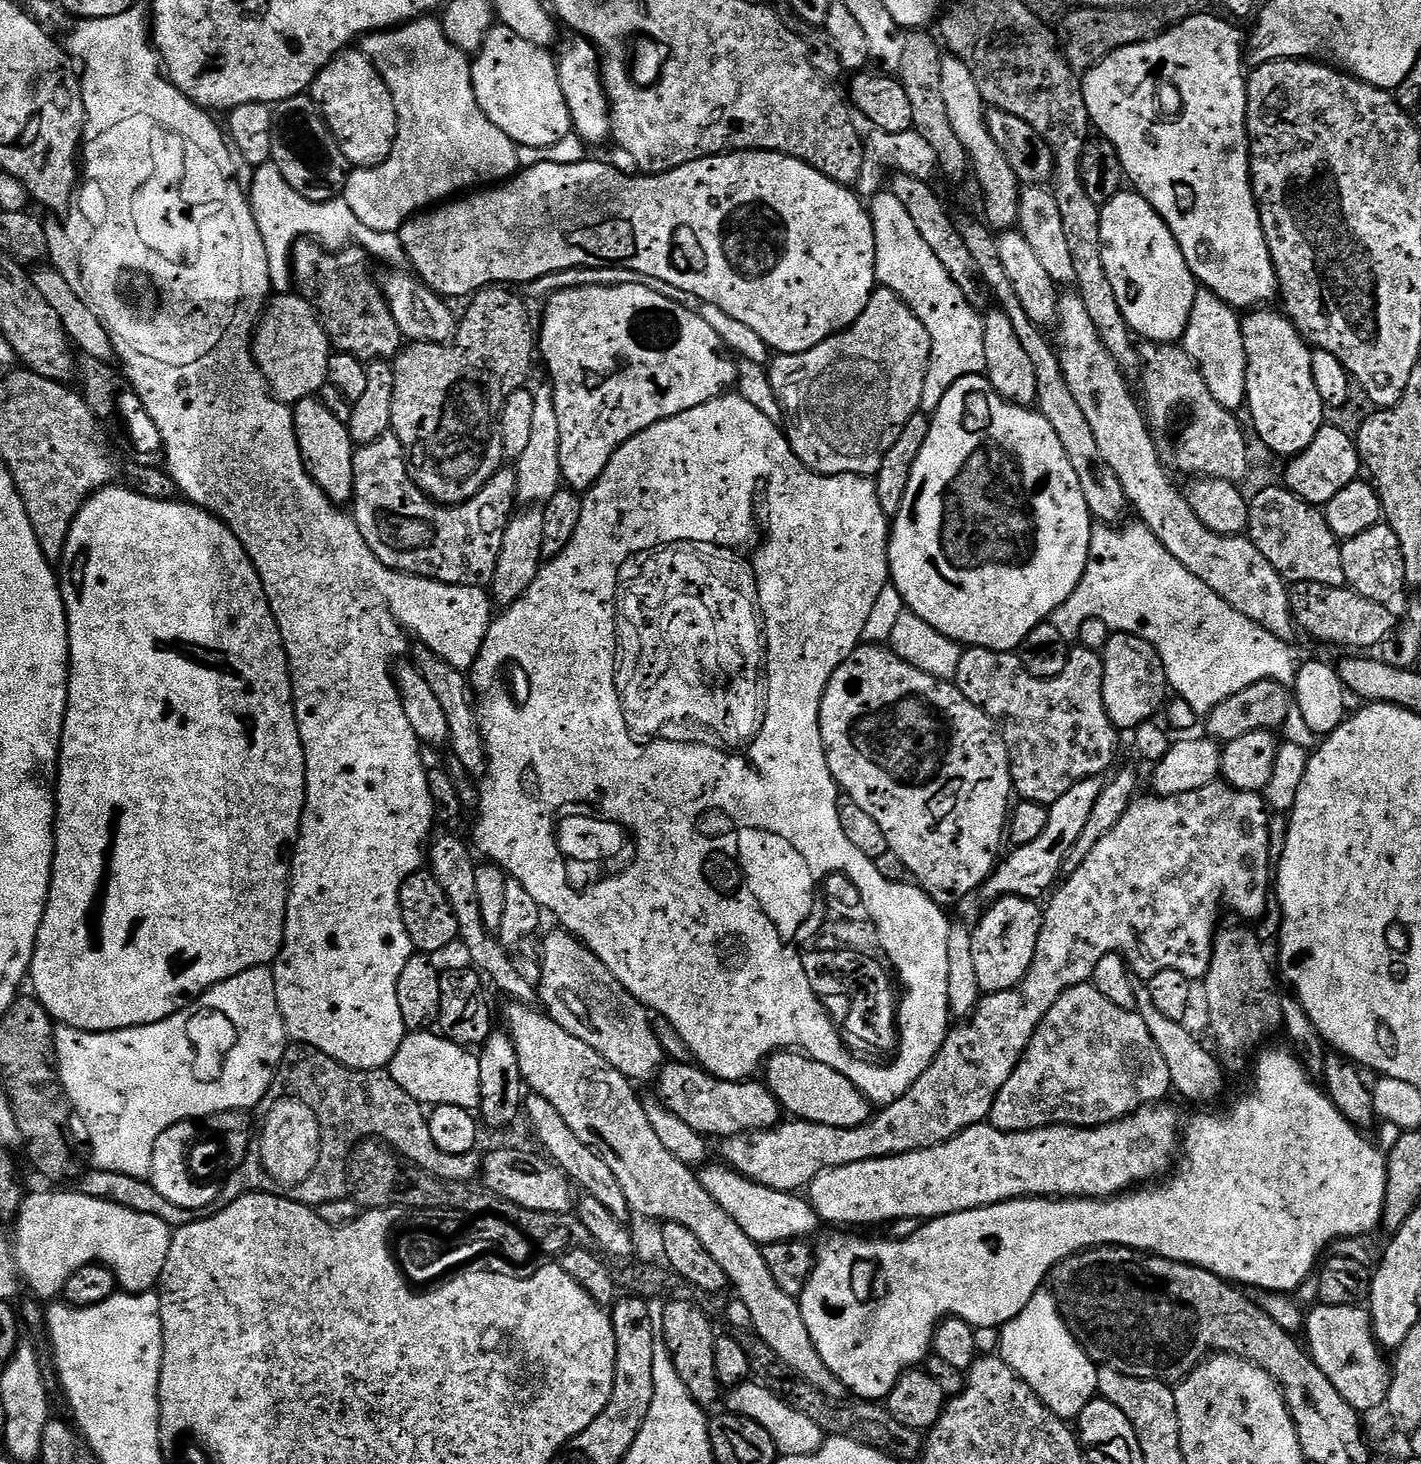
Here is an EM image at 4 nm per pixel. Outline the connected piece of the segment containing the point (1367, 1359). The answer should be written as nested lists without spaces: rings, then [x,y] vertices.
[[[1317,1303],[1304,1317],[1302,1336],[1306,1341],[1306,1351],[1318,1370],[1322,1370],[1322,1374],[1334,1382],[1334,1390],[1346,1398],[1351,1408],[1367,1414],[1387,1401],[1392,1369],[1389,1357],[1384,1357],[1387,1356],[1385,1349],[1376,1341],[1372,1314],[1367,1307]]]

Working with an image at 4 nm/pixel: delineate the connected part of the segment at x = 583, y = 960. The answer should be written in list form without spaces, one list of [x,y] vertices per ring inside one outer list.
[[[567,930],[559,931],[543,937],[542,951],[538,957],[542,970],[542,978],[538,985],[538,1000],[541,1005],[544,1003],[543,1011],[551,1020],[558,1022],[562,1030],[574,1034],[574,1038],[582,1038],[586,1046],[598,1050],[598,1054],[602,1054],[602,1058],[606,1058],[606,1062],[610,1062],[610,1066],[614,1066],[614,1070],[618,1070],[626,1079],[633,1082],[648,1079],[651,1081],[666,1060],[664,1048],[656,1037],[655,1026],[652,1025],[653,1017],[643,1004],[638,1003],[620,985],[618,978],[610,974],[608,967],[577,936],[573,936]]]

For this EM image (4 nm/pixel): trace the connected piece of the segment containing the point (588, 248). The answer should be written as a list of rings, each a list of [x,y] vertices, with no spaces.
[[[747,151],[730,152],[723,156],[703,156],[700,160],[678,166],[673,172],[635,176],[624,176],[608,163],[600,161],[599,164],[591,158],[579,160],[576,164],[546,162],[525,167],[519,175],[501,183],[499,187],[488,186],[477,191],[476,194],[473,200],[470,198],[471,195],[464,194],[459,198],[449,199],[431,210],[425,210],[413,216],[411,220],[407,220],[399,231],[411,271],[426,287],[445,298],[453,298],[452,296],[468,298],[489,286],[516,286],[512,284],[525,286],[544,275],[571,268],[594,268],[597,267],[598,261],[607,262],[617,268],[625,268],[670,282],[670,286],[678,286],[678,290],[686,290],[686,294],[694,294],[703,304],[713,304],[718,306],[718,310],[726,310],[730,318],[735,318],[745,326],[750,326],[750,330],[755,330],[758,338],[762,338],[762,342],[766,342],[766,346],[773,353],[798,354],[818,346],[828,336],[834,336],[849,328],[862,314],[862,310],[866,310],[872,293],[878,287],[876,239],[872,217],[865,201],[851,187],[834,182],[806,162],[783,156],[780,152]]]

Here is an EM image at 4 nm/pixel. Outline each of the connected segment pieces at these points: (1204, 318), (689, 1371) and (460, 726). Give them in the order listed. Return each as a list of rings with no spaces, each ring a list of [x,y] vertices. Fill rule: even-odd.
[[[1207,290],[1197,291],[1194,306],[1190,310],[1190,322],[1184,331],[1182,347],[1186,354],[1198,366],[1210,394],[1229,410],[1243,409],[1246,394],[1246,346],[1242,342],[1240,329],[1241,317],[1237,309],[1232,308]]]
[[[672,1300],[664,1304],[662,1326],[666,1334],[666,1346],[672,1352],[674,1366],[678,1366],[678,1374],[682,1382],[686,1382],[686,1390],[698,1402],[701,1408],[708,1410],[722,1396],[722,1385],[714,1366],[714,1350],[716,1349],[717,1329],[712,1329],[708,1316],[696,1304],[688,1300]]]
[[[413,647],[410,656],[416,669],[422,674],[422,678],[426,678],[426,682],[430,682],[430,690],[434,690],[434,695],[437,696],[439,704],[442,705],[442,711],[446,713],[446,722],[450,722],[450,734],[448,735],[450,752],[462,760],[466,770],[473,777],[483,777],[488,771],[488,757],[484,755],[484,739],[480,733],[477,712],[478,704],[474,696],[472,700],[474,688],[469,677],[461,669],[441,660],[426,647]]]

